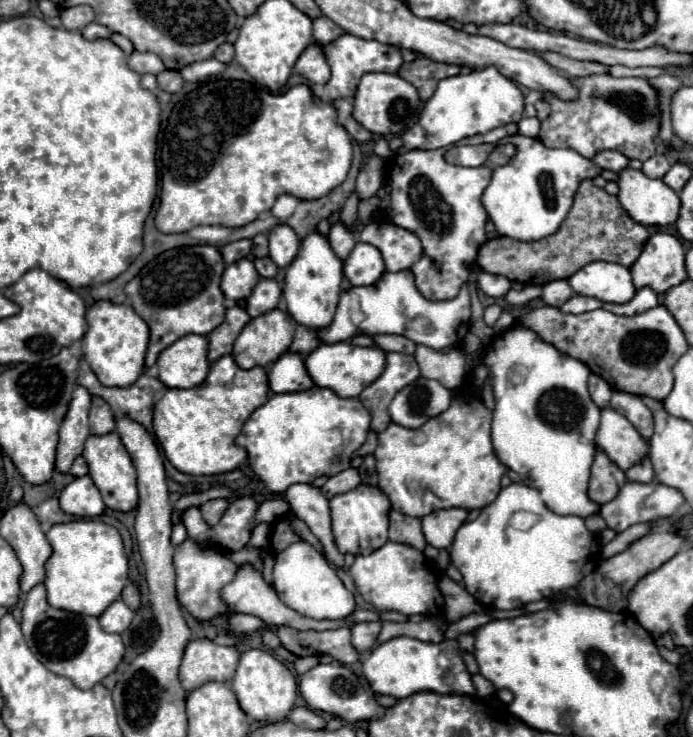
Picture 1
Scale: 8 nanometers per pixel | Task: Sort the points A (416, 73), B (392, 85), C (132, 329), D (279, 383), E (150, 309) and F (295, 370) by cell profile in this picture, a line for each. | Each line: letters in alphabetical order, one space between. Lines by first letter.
A
B
C
D F
E

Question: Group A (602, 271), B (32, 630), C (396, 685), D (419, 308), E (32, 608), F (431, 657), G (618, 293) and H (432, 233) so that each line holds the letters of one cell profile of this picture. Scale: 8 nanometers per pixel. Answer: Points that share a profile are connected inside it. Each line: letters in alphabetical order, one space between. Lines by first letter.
A G
B E
C F
D
H

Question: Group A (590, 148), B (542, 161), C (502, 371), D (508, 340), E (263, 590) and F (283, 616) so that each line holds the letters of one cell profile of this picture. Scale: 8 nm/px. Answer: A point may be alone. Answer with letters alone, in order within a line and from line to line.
A
B
C D
E F

